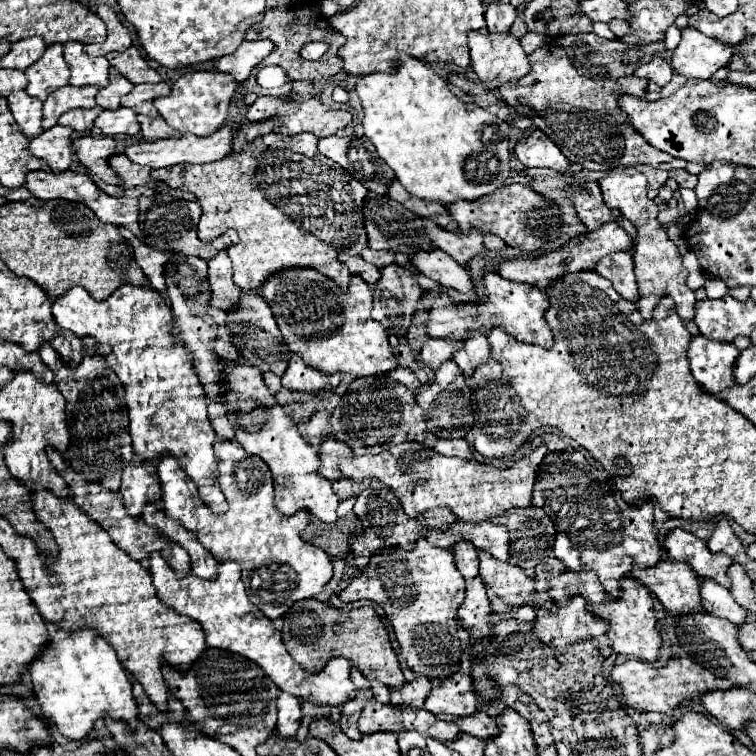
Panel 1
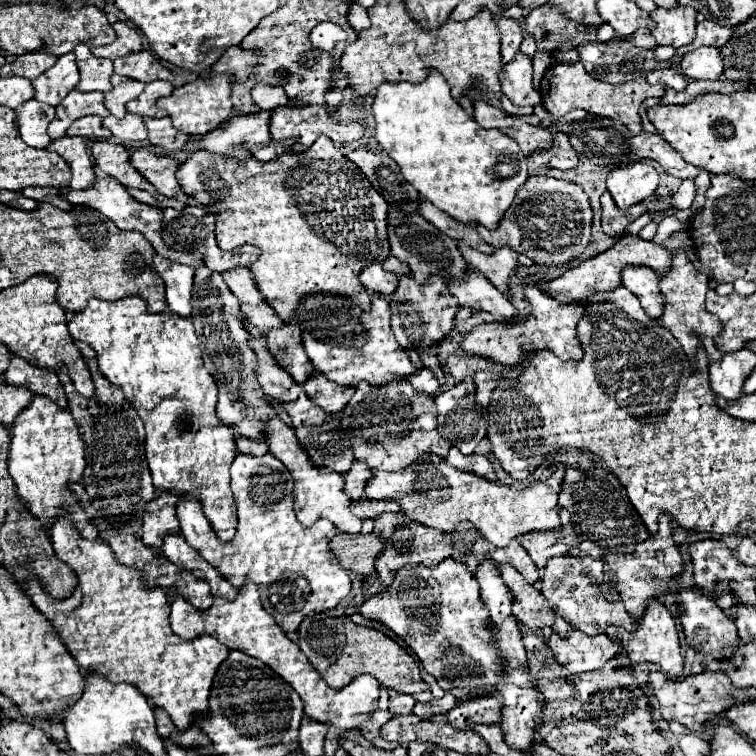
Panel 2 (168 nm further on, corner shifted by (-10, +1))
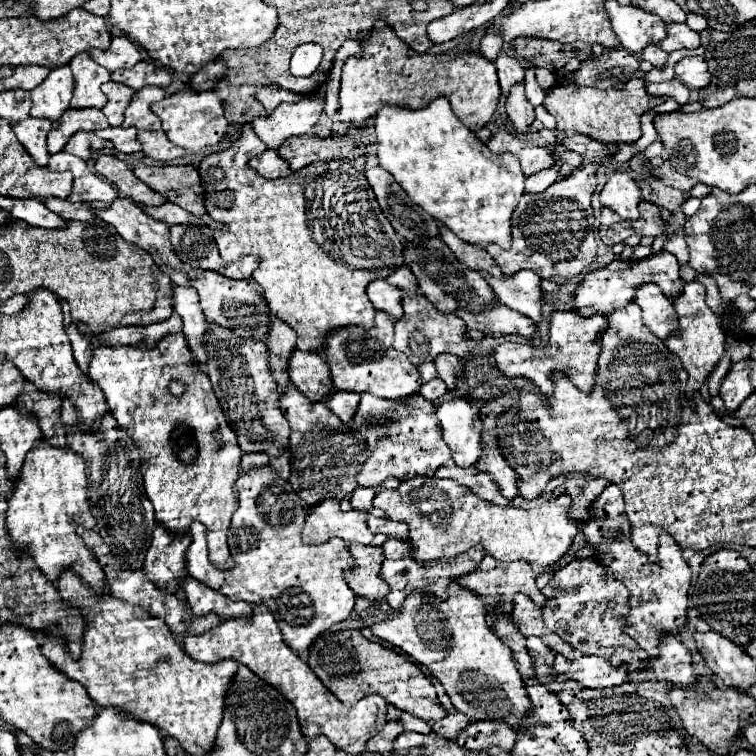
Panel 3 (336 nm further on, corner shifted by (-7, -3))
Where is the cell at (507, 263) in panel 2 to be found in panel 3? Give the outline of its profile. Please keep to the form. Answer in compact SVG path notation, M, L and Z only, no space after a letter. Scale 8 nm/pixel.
M516 271L512 277L494 279L492 275L486 275L488 285L492 285L492 291L496 297L510 309L530 317L534 323L542 321L540 317L540 303L542 303L542 291L540 291L540 277L532 271Z

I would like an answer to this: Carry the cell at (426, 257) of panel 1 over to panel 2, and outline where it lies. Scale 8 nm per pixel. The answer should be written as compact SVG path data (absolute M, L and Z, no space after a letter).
M471 271L471 277L467 277L463 285L449 283L449 289L457 297L459 307L471 307L475 311L485 311L505 321L517 315L517 309L511 305L509 295L493 287L479 271Z

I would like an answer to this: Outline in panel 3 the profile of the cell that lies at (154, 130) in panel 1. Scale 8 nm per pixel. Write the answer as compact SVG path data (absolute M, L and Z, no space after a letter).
M138 131L138 141L142 143L142 151L158 161L172 161L176 157L184 155L184 149L172 145L172 141L168 141L166 133L160 131Z

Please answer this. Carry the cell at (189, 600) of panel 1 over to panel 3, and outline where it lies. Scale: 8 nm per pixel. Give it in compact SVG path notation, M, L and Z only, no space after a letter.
M254 605L252 617L234 617L222 621L218 627L210 629L204 635L190 635L184 633L182 637L184 651L196 659L214 663L220 659L236 659L238 663L246 665L250 671L254 671L258 677L274 685L288 701L294 703L298 711L298 721L304 737L312 739L316 735L326 735L338 749L344 749L346 753L358 755L364 753L364 745L370 737L374 737L382 725L386 723L386 701L372 693L368 697L362 697L352 709L342 705L334 693L330 693L320 679L314 675L314 671L304 663L284 641L280 635L280 629L272 617L272 613L264 605Z

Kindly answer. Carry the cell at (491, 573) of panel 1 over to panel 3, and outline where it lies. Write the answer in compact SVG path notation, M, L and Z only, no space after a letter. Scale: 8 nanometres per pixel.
M516 593L512 605L514 605L514 607L512 607L512 619L514 619L514 623L518 625L520 633L526 635L526 637L528 637L528 635L536 635L536 637L540 637L550 649L556 649L556 645L558 645L562 639L544 625L540 607L536 607L536 605L532 603L532 599L526 597L524 593Z

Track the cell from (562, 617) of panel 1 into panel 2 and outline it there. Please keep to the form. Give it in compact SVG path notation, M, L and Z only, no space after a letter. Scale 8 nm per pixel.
M571 631L567 639L561 639L557 633L553 633L547 639L547 645L551 647L555 659L571 673L599 671L619 653L619 641L613 641L607 635L587 637L579 631Z

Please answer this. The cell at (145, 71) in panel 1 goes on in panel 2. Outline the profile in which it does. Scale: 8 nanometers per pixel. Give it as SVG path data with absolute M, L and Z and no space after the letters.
M139 51L139 53L131 53L127 57L115 59L115 73L121 77L129 77L135 81L143 81L143 83L151 83L157 79L165 79L165 81L173 81L173 75L167 67L163 67L149 51Z

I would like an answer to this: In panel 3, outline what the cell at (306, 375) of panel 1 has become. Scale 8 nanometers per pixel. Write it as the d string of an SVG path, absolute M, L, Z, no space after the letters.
M332 391L326 397L322 397L322 403L328 405L328 409L338 415L346 425L352 421L356 407L358 407L360 395L358 393L340 393L340 391Z

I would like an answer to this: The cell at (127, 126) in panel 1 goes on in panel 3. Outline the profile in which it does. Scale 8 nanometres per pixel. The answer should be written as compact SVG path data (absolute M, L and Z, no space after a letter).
M106 127L106 129L100 129L96 131L98 137L102 139L108 139L114 143L114 147L122 153L134 153L134 151L140 151L140 141L136 139L136 129L128 127Z

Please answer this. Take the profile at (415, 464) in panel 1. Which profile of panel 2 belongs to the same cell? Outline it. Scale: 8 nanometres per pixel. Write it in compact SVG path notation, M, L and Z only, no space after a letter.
M427 455L421 465L409 465L397 473L377 471L365 493L375 501L399 501L401 511L413 521L433 527L441 533L453 533L461 521L471 521L477 531L495 547L507 547L515 537L531 531L557 531L561 529L557 499L563 483L565 467L559 467L549 481L539 481L527 489L505 487L491 483L473 473L451 469L445 459Z

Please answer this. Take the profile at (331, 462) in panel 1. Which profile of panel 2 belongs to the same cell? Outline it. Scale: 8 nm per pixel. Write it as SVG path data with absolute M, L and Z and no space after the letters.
M355 461L351 471L345 477L345 491L353 501L365 499L365 485L367 481L373 477L373 471L367 469L367 465L363 465L361 461Z

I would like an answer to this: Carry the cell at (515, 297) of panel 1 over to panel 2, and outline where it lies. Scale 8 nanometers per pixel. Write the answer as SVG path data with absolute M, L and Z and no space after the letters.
M527 287L525 297L531 303L531 315L521 323L483 323L477 325L469 335L463 339L463 349L469 355L487 357L495 363L503 365L521 365L529 353L535 351L553 351L559 359L583 359L583 347L577 339L577 325L583 319L581 305L563 305L549 297L547 293L539 291L537 287Z

